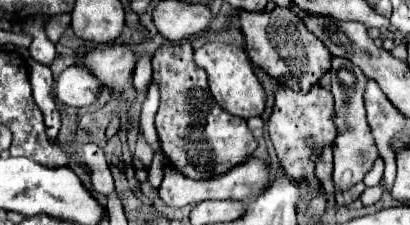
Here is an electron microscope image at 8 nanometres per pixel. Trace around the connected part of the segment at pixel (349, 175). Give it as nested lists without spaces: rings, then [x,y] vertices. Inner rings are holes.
[[[332,58],[332,94],[334,94],[334,102],[336,102],[336,126],[340,130],[338,138],[334,140],[332,148],[334,148],[334,190],[336,192],[346,192],[350,190],[356,182],[360,182],[364,178],[364,174],[372,168],[378,150],[374,144],[374,138],[370,134],[368,122],[366,122],[366,110],[364,110],[364,84],[366,84],[366,76],[364,72],[360,72],[360,68],[356,68],[348,58]]]

